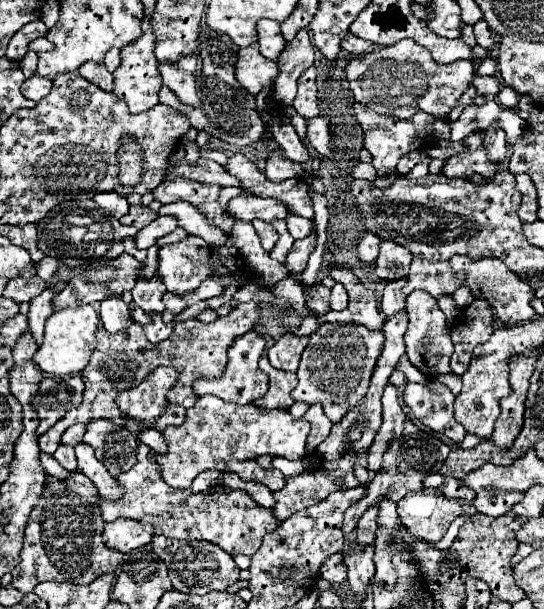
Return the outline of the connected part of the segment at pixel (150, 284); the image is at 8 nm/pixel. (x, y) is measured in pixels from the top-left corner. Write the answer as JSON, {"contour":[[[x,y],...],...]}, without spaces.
{"contour":[[[157,272],[152,280],[138,280],[134,290],[132,290],[132,296],[134,296],[134,302],[144,310],[144,312],[160,312],[164,310],[164,302],[162,302],[162,296],[166,292],[166,288],[162,286],[160,273]]]}

